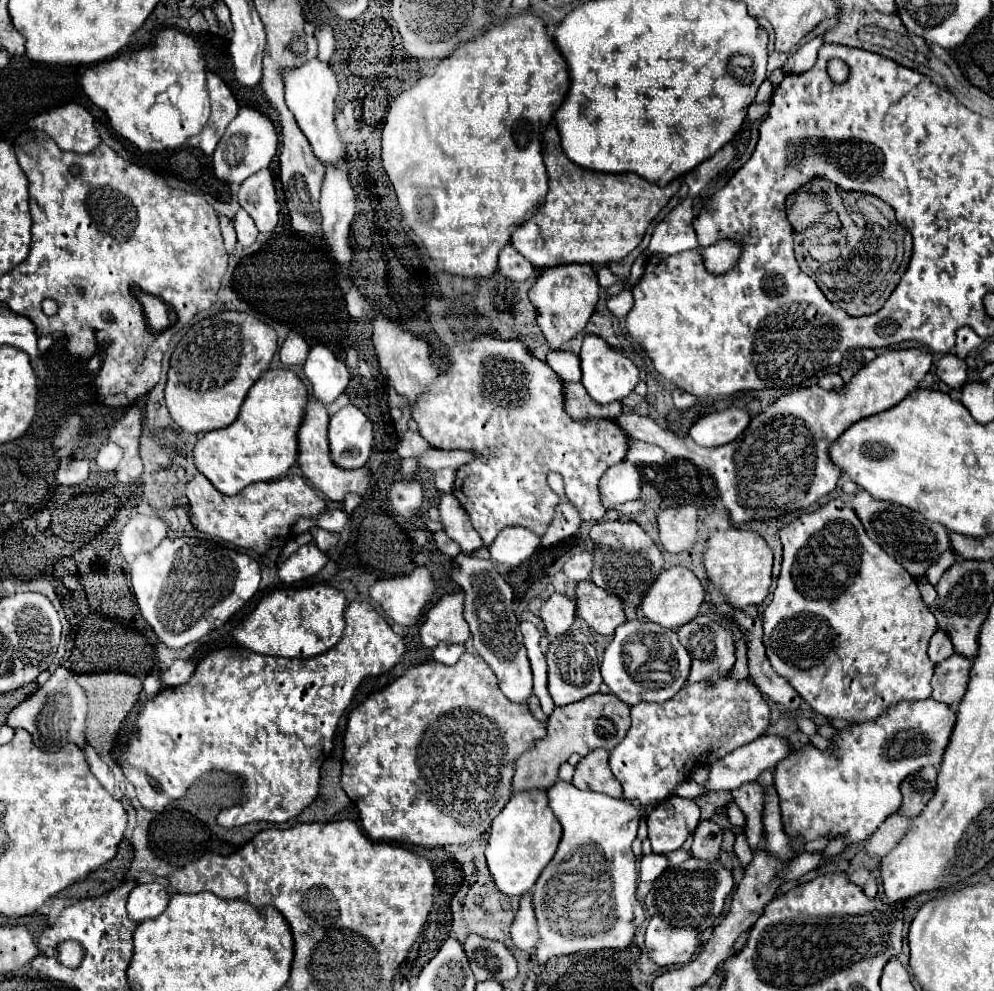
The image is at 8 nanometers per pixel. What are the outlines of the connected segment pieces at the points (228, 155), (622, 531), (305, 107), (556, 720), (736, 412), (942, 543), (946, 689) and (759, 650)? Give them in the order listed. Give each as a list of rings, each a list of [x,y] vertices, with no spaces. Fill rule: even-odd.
[[[243,107],[239,109],[239,115],[229,123],[225,135],[221,137],[213,153],[213,173],[223,183],[243,183],[247,177],[269,167],[275,151],[277,151],[277,131],[271,119],[255,109]]]
[[[599,521],[591,527],[591,539],[595,543],[595,569],[591,581],[617,595],[623,603],[633,603],[637,617],[643,617],[639,609],[641,597],[661,573],[663,553],[635,521]]]
[[[319,59],[307,61],[307,65],[287,71],[285,73],[285,103],[293,111],[301,131],[305,133],[307,141],[313,147],[315,157],[325,165],[339,165],[341,159],[345,159],[345,147],[339,139],[337,127],[335,127],[335,97],[337,97],[339,85],[337,77],[331,71],[331,67]]]
[[[595,693],[577,703],[555,707],[553,715],[547,719],[547,735],[539,739],[533,749],[529,749],[517,759],[515,775],[511,781],[513,783],[511,795],[531,791],[531,789],[549,789],[559,775],[559,765],[567,761],[571,753],[579,753],[583,757],[589,751],[599,747],[611,751],[625,737],[629,725],[631,725],[629,707],[613,695]]]
[[[725,409],[709,413],[695,421],[689,429],[689,437],[701,447],[721,447],[737,439],[745,427],[749,425],[751,417],[743,409]]]
[[[859,491],[855,501],[853,501],[853,507],[855,507],[859,519],[863,521],[865,531],[869,533],[869,537],[889,557],[893,557],[897,563],[901,561],[901,565],[913,577],[923,577],[925,571],[929,569],[929,565],[933,565],[937,561],[937,557],[941,557],[941,553],[945,553],[949,549],[949,531],[943,525],[939,525],[939,523],[925,523],[925,521],[917,523],[915,513],[909,513],[909,509],[905,509],[905,507],[901,507],[897,503],[877,501],[867,491]],[[923,527],[925,527],[925,531],[923,531]]]
[[[959,653],[937,663],[933,679],[931,679],[931,687],[933,687],[931,697],[947,705],[959,701],[965,695],[971,665],[973,661],[967,657],[961,657]]]
[[[717,605],[715,609],[717,615],[727,615],[727,617],[733,617],[737,621],[737,625],[749,633],[749,651],[747,651],[747,657],[749,657],[749,677],[753,679],[753,683],[757,685],[757,689],[767,695],[775,705],[781,705],[789,711],[797,711],[803,701],[801,697],[797,697],[797,691],[783,679],[779,677],[771,665],[769,665],[769,659],[765,655],[765,647],[761,643],[761,637],[763,637],[763,629],[761,629],[761,619],[753,619],[753,617],[747,617],[739,611],[735,611],[733,607],[729,605]]]

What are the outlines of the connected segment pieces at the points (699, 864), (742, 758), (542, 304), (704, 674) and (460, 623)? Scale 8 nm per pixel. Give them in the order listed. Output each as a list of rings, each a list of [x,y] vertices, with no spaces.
[[[691,855],[681,865],[665,869],[665,873],[657,877],[653,889],[645,897],[645,909],[649,913],[645,947],[649,957],[661,967],[689,963],[701,945],[701,933],[715,925],[733,887],[733,873],[725,869],[719,859],[705,861]]]
[[[763,735],[763,737],[759,737],[757,741],[751,741],[751,743],[743,745],[743,747],[737,747],[733,753],[729,753],[729,755],[725,755],[721,761],[713,763],[713,765],[709,767],[709,781],[707,781],[705,787],[697,785],[693,779],[687,779],[685,783],[681,783],[681,785],[675,789],[675,793],[681,795],[681,797],[687,797],[687,799],[697,799],[697,797],[705,795],[705,793],[709,793],[709,791],[719,791],[719,789],[729,789],[729,791],[733,791],[733,789],[739,789],[739,787],[745,785],[745,783],[757,781],[763,771],[775,769],[779,761],[783,761],[785,757],[789,757],[791,749],[793,749],[793,747],[789,745],[789,741],[787,741],[785,737],[779,737],[779,735]]]
[[[561,265],[549,267],[539,273],[533,287],[529,289],[529,299],[537,309],[537,323],[549,343],[549,349],[557,351],[577,333],[581,333],[591,319],[595,305],[599,301],[599,281],[591,265]]]
[[[697,615],[693,621],[679,627],[677,635],[679,635],[681,645],[685,645],[685,649],[689,651],[691,661],[693,661],[689,681],[715,681],[717,677],[721,677],[733,667],[735,663],[733,633],[729,627],[723,627],[723,623],[719,623],[711,615]]]
[[[463,593],[443,595],[425,615],[425,623],[419,629],[425,647],[435,647],[437,643],[465,643],[469,633],[469,623],[463,617],[465,599]]]

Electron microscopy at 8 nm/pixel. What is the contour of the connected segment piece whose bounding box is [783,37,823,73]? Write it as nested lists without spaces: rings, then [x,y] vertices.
[[[815,37],[813,41],[809,41],[807,45],[803,45],[797,53],[793,53],[787,63],[785,63],[785,73],[801,73],[807,71],[815,65],[817,59],[817,49],[823,45],[823,37]]]

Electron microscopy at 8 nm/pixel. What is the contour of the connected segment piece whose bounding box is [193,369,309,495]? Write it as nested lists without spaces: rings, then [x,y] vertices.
[[[265,371],[249,389],[239,417],[229,427],[199,437],[193,449],[197,469],[225,495],[235,495],[255,481],[283,477],[299,459],[297,435],[307,403],[309,391],[293,371]]]

